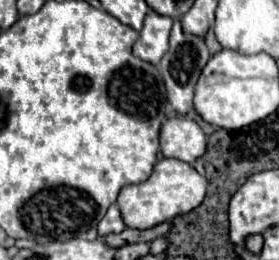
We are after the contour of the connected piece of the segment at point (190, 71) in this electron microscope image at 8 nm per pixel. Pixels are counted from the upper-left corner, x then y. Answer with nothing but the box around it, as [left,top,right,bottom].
[159,20,209,116]

